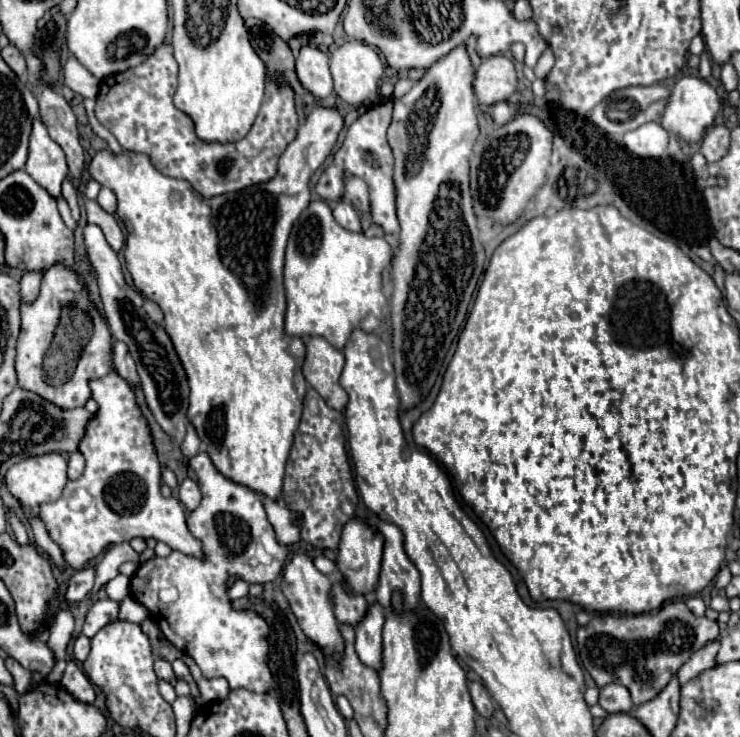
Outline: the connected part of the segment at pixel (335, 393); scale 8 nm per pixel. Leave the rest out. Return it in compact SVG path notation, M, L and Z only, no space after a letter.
M325 337L307 339L307 357L303 363L303 375L307 383L327 401L331 409L343 411L347 405L347 393L339 385L343 371L343 351L335 349Z

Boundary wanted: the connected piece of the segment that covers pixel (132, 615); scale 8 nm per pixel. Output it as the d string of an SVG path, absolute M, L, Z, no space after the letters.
M125 597L119 603L119 619L129 623L141 623L143 619L147 619L147 609L143 609L143 605L139 605L135 599Z

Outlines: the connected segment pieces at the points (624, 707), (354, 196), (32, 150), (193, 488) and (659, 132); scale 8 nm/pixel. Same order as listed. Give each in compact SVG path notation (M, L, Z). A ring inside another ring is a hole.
M611 683L599 689L599 705L607 713L621 713L633 709L631 693L627 693L627 689L623 689L623 685L619 683Z
M343 175L345 181L345 199L351 201L359 213L369 215L369 191L363 179L353 177L353 175Z
M35 119L31 141L29 141L29 159L25 171L37 181L49 195L61 195L61 183L67 177L67 163L63 149L49 137L45 125Z
M185 479L181 485L179 485L179 499L181 503L187 507L187 511L193 511L199 507L201 503L201 491L199 491L199 485L193 481L193 479Z
M645 123L639 129L625 133L623 143L633 155L659 159L667 151L669 133L659 123Z

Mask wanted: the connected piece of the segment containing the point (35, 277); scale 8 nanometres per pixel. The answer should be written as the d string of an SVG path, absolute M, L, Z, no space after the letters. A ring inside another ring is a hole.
M27 271L21 277L21 301L35 301L39 295L39 283L45 271Z

